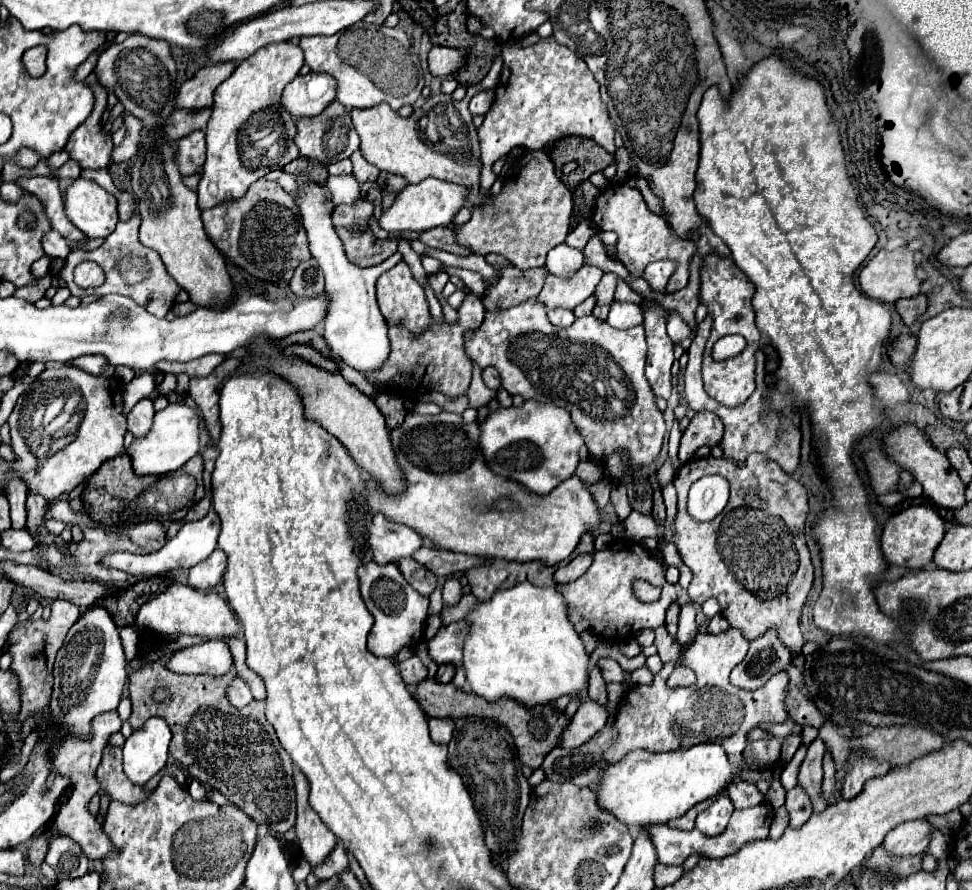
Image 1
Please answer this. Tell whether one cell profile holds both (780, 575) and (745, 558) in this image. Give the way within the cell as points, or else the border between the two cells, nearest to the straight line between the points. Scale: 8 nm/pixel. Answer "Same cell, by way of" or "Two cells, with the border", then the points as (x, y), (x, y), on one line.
Same cell, by way of (766, 556)

